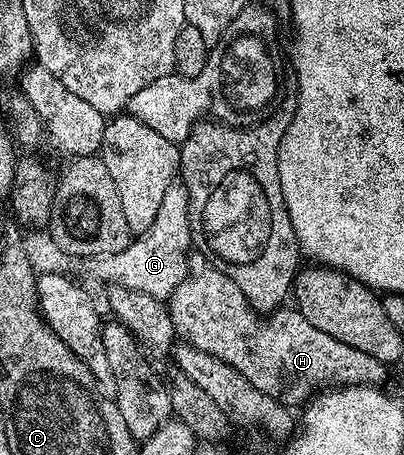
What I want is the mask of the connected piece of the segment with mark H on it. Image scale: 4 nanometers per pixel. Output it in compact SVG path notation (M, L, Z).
M213 268L198 270L189 276L171 292L168 299L169 312L174 325L174 333L181 341L191 342L196 348L232 364L240 372L240 376L248 379L248 384L260 388L268 396L272 396L283 406L301 407L310 401L315 391L340 386L373 386L382 384L386 378L387 363L376 360L376 356L368 356L368 352L360 352L357 348L348 348L348 344L340 344L328 332L320 332L320 328L312 328L308 320L296 308L279 308L271 310L265 317L259 316L250 301L224 276Z

